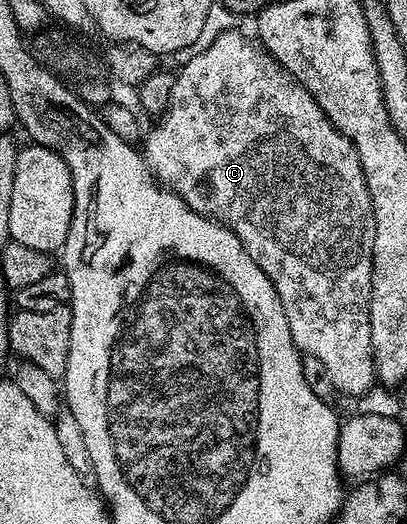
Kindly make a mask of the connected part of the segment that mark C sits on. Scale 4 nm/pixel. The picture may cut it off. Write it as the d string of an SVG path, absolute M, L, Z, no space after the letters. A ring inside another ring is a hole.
M240 30L220 33L211 46L186 64L180 65L173 78L173 89L169 99L169 107L161 113L153 129L143 136L143 155L145 165L153 172L153 176L161 185L183 198L191 210L216 220L230 228L243 242L247 254L255 258L255 266L271 278L271 286L275 286L275 294L279 294L279 302L283 302L283 310L287 314L287 322L291 326L291 338L297 351L319 358L323 366L327 366L327 374L337 388L338 393L345 396L361 396L375 388L377 371L371 350L371 258L375 246L375 214L371 206L371 194L367 190L367 178L363 178L363 166L359 162L359 154L355 146L341 131L329 121L327 114L311 98L309 91L294 80L260 43L248 40Z

